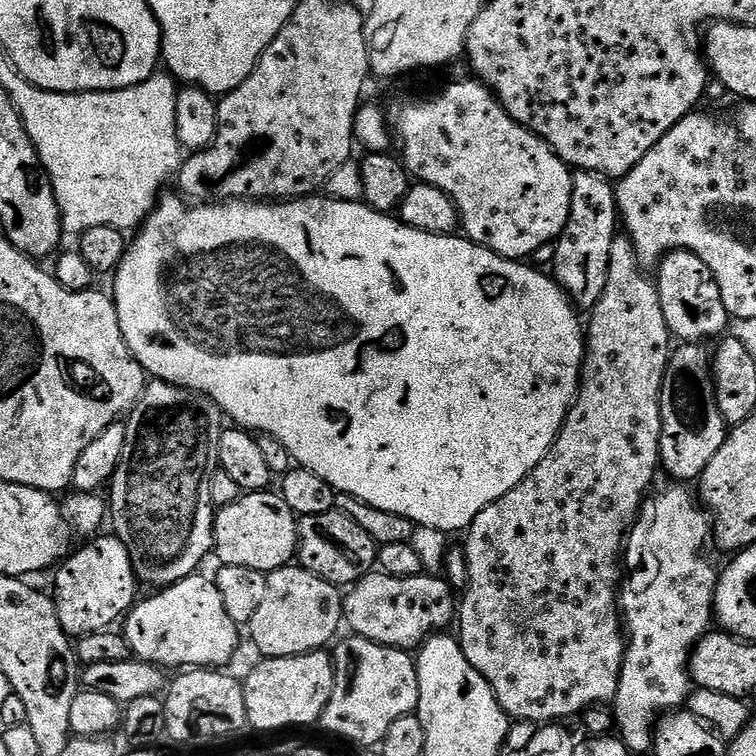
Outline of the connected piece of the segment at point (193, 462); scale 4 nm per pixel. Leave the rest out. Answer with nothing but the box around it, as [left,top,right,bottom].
[110,379,220,590]

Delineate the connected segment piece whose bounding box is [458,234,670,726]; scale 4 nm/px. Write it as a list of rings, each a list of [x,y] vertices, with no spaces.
[[[617,235],[614,246],[610,250],[610,278],[606,278],[606,290],[602,290],[602,298],[598,298],[598,302],[590,309],[589,320],[586,320],[586,343],[584,346],[584,365],[580,371],[580,390],[576,393],[576,401],[572,403],[572,408],[568,412],[568,417],[564,419],[562,430],[558,434],[558,438],[554,442],[554,446],[546,454],[546,458],[542,458],[542,462],[538,462],[538,466],[533,472],[526,477],[518,486],[514,486],[514,490],[510,490],[510,494],[506,494],[502,498],[498,498],[498,502],[494,502],[490,506],[486,506],[486,510],[482,510],[482,514],[478,514],[478,518],[474,518],[474,522],[466,529],[465,538],[462,541],[464,549],[464,557],[466,558],[466,570],[468,571],[468,582],[463,589],[464,600],[458,604],[458,625],[460,624],[460,632],[458,631],[458,639],[462,654],[466,654],[466,662],[470,662],[470,666],[474,666],[474,670],[478,670],[478,674],[482,674],[482,678],[486,678],[486,682],[490,682],[492,693],[498,698],[500,709],[504,711],[513,721],[525,720],[531,726],[551,725],[553,722],[563,722],[567,716],[576,716],[579,712],[584,712],[587,708],[592,708],[595,704],[611,705],[615,701],[618,694],[618,682],[620,681],[620,671],[622,670],[622,662],[624,661],[624,649],[626,647],[626,636],[622,631],[622,617],[618,607],[618,589],[622,583],[622,549],[626,544],[626,537],[633,524],[636,523],[636,517],[640,515],[640,508],[644,505],[646,497],[649,495],[648,487],[652,484],[652,479],[656,476],[656,468],[661,467],[660,462],[660,431],[662,430],[662,418],[660,417],[660,391],[662,390],[662,378],[664,371],[668,365],[668,357],[670,355],[670,347],[668,348],[668,340],[670,341],[670,333],[666,326],[666,318],[662,314],[662,306],[658,298],[658,290],[655,283],[651,279],[648,280],[643,276],[642,265],[636,260],[636,255],[632,249],[632,243],[628,241],[627,235]]]

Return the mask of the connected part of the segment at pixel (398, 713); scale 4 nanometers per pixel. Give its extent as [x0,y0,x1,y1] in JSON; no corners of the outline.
[322,634,418,746]

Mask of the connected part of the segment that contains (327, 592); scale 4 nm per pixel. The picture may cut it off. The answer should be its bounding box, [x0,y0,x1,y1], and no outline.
[246,566,344,660]

